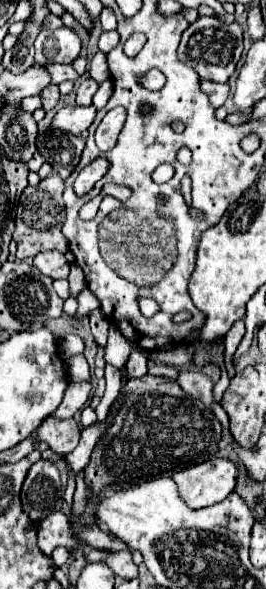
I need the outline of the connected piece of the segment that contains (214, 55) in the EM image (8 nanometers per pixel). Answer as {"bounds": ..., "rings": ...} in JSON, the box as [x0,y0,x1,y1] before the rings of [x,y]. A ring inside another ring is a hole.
{"bounds":[177,17,243,83],"rings":[[[199,17],[197,23],[189,25],[181,37],[177,55],[189,67],[193,67],[201,79],[225,83],[235,73],[237,61],[243,53],[243,29],[239,23],[225,23],[219,17]]]}

